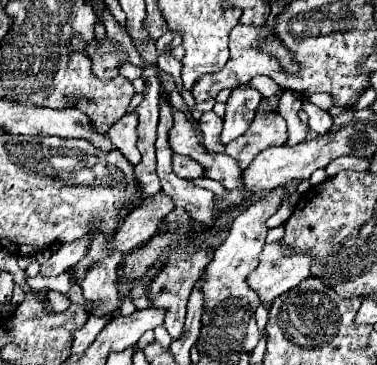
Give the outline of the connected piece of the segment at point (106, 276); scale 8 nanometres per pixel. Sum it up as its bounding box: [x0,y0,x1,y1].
[80,253,122,317]

